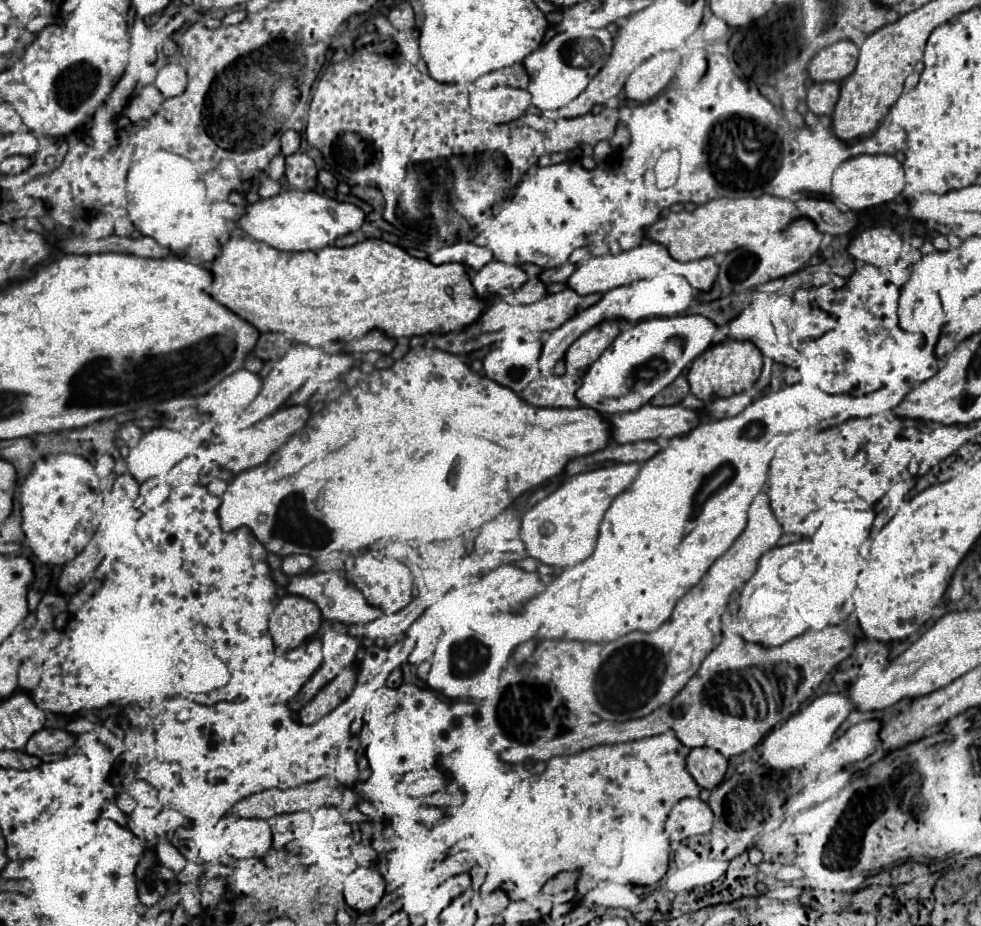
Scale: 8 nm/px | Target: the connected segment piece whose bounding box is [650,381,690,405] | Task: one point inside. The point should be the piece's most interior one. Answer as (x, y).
(674, 394)

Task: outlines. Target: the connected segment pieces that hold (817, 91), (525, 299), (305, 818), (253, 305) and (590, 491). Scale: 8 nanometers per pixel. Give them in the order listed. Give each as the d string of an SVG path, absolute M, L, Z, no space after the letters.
M812 83L808 87L808 109L816 115L832 115L840 97L840 83Z
M538 277L528 279L528 281L514 293L514 297L516 297L518 303L534 303L534 301L542 299L544 295L546 295L546 287L544 287L544 283L542 283Z
M304 811L276 815L274 819L270 819L270 825L272 825L274 847L280 849L288 841L300 839L300 837L308 835L308 831L312 829L312 815L310 813L304 813Z
M232 237L222 245L222 251L212 261L210 269L214 271L210 295L218 303L242 315L262 333L282 333L292 343L304 343L312 347L324 347L330 341L360 339L372 329L380 329L394 339L430 333L444 335L474 323L484 307L492 303L492 297L480 297L472 289L466 265L434 265L428 259L416 259L402 247L380 239L366 239L352 247L328 245L318 251L286 253L248 237Z
M620 463L568 477L556 491L522 515L520 539L526 543L528 555L540 563L562 569L588 559L596 547L598 527L604 511L610 507L616 495L628 489L628 485L636 479L638 469L638 463Z

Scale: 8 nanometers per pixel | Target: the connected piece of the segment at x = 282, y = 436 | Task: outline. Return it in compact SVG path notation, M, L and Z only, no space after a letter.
M284 407L284 409L278 409L276 413L272 413L270 417L258 421L254 427L246 429L244 431L244 441L242 441L242 447L240 445L230 445L230 443L218 443L218 445L212 445L212 461L228 471L232 471L234 475L236 473L242 473L250 467L256 467L260 463L264 463L276 449L280 449L294 433L298 433L304 423L306 423L306 409L304 407Z

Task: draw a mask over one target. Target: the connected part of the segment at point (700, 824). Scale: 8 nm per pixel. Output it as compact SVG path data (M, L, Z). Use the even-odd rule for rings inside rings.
M696 799L678 801L668 817L668 837L672 841L684 841L692 835L708 833L712 829L712 809L708 803Z

